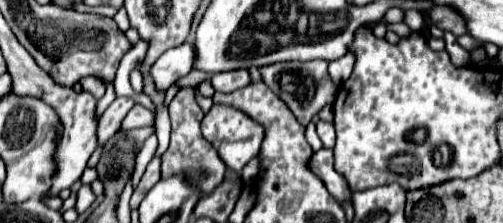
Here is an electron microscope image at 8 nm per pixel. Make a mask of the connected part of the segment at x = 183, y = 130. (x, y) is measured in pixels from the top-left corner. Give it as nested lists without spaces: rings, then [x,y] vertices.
[[[181,88],[175,98],[169,104],[169,116],[171,116],[171,144],[167,152],[161,156],[163,166],[161,166],[161,178],[169,178],[171,174],[183,174],[187,182],[195,182],[199,190],[203,190],[203,196],[207,196],[219,182],[223,182],[225,176],[225,164],[217,156],[215,148],[201,136],[199,124],[203,120],[203,112],[195,100],[195,90],[193,88]]]

